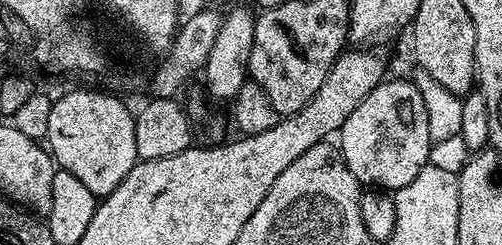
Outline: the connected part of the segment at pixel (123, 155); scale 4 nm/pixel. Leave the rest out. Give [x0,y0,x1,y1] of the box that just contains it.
[46,89,136,199]

